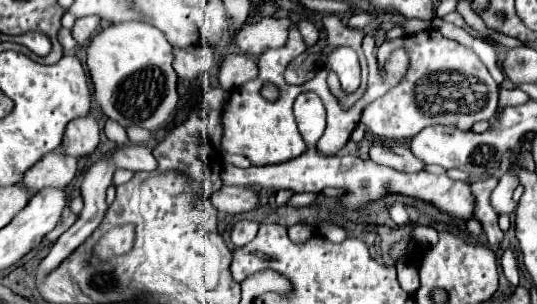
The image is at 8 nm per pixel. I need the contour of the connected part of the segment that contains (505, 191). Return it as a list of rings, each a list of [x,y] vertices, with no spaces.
[[[505,173],[499,179],[495,191],[491,193],[491,205],[493,205],[493,209],[495,209],[497,215],[509,215],[509,217],[515,215],[517,201],[513,201],[513,191],[515,191],[517,185],[519,183],[517,183],[517,179],[515,179],[513,173]]]

